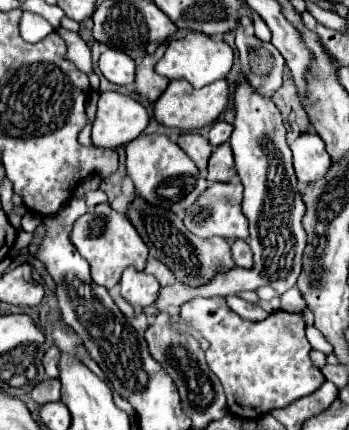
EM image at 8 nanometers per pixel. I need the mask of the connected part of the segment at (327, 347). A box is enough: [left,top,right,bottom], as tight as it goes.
[306,325,333,355]

